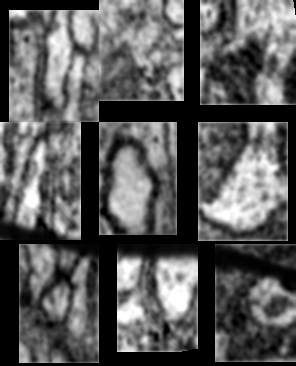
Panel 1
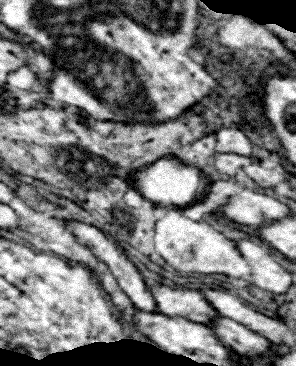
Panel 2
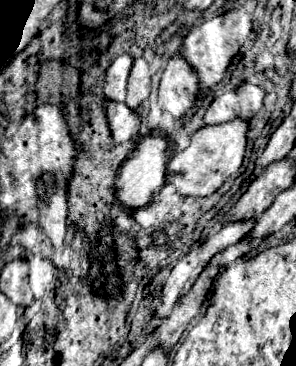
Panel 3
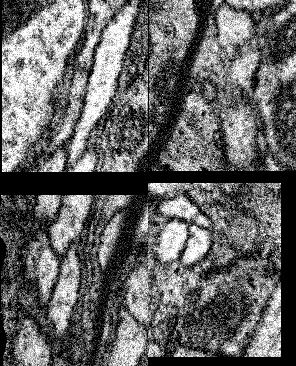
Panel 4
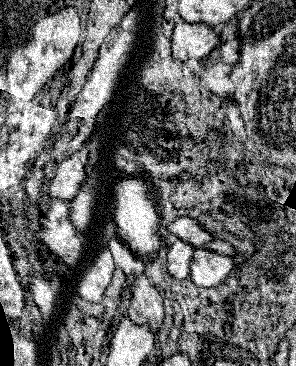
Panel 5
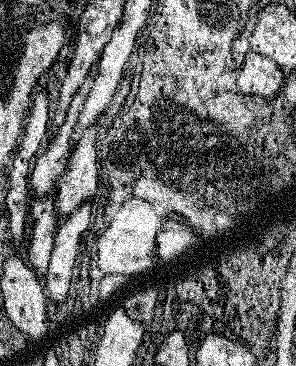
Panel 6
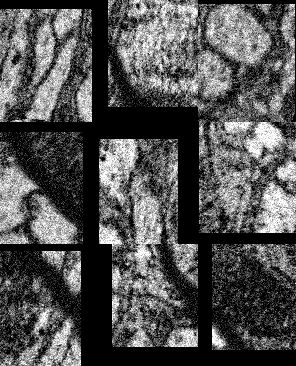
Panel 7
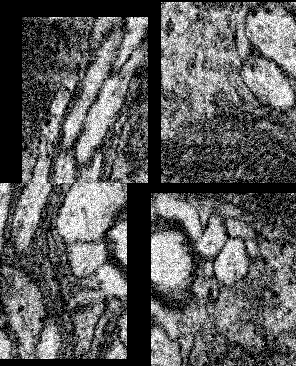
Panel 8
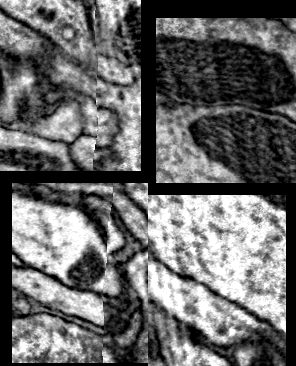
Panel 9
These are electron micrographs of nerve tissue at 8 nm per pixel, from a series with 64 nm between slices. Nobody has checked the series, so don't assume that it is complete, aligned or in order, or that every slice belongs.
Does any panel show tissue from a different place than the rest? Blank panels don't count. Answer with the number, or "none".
9

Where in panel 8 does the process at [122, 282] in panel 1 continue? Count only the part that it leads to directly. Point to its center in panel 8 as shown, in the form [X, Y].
[87, 258]

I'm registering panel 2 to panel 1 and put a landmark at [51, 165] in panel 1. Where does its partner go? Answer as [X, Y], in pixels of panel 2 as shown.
[110, 236]

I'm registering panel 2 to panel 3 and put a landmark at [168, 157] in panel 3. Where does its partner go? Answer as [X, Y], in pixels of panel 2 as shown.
[188, 206]

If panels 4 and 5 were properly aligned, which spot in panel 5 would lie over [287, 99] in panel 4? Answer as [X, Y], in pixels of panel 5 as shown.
[257, 101]

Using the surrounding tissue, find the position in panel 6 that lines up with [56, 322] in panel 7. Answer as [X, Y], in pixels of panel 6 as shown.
[61, 98]

